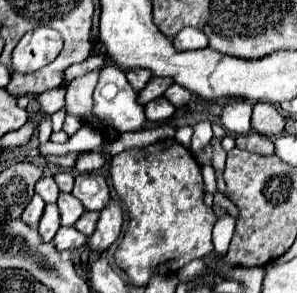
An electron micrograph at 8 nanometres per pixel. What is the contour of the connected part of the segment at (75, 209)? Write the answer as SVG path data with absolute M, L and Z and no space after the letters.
M62 192L56 204L60 208L60 224L62 226L74 226L74 222L84 214L84 206L72 194Z

